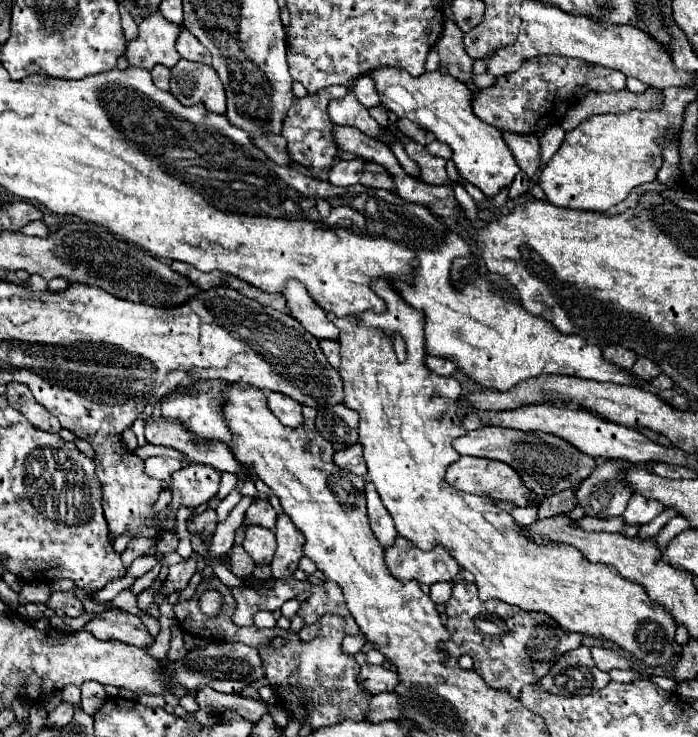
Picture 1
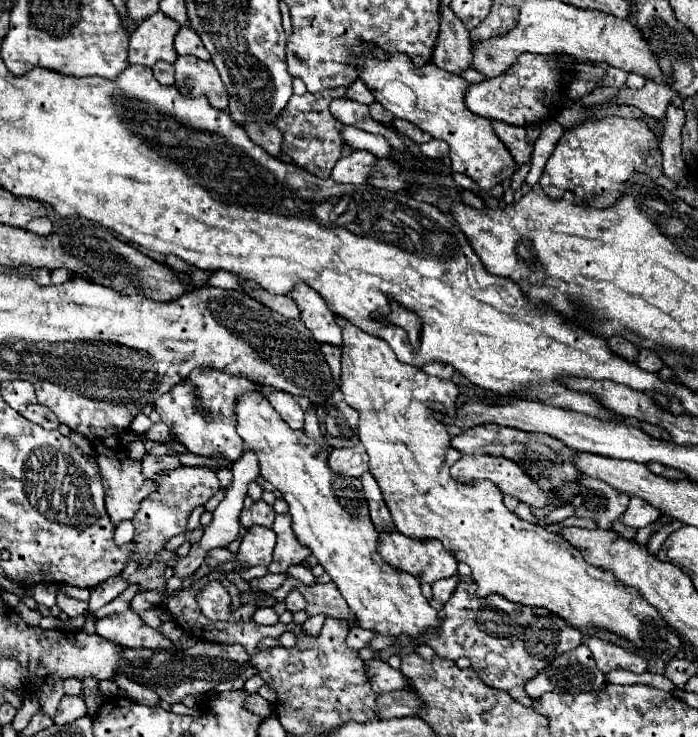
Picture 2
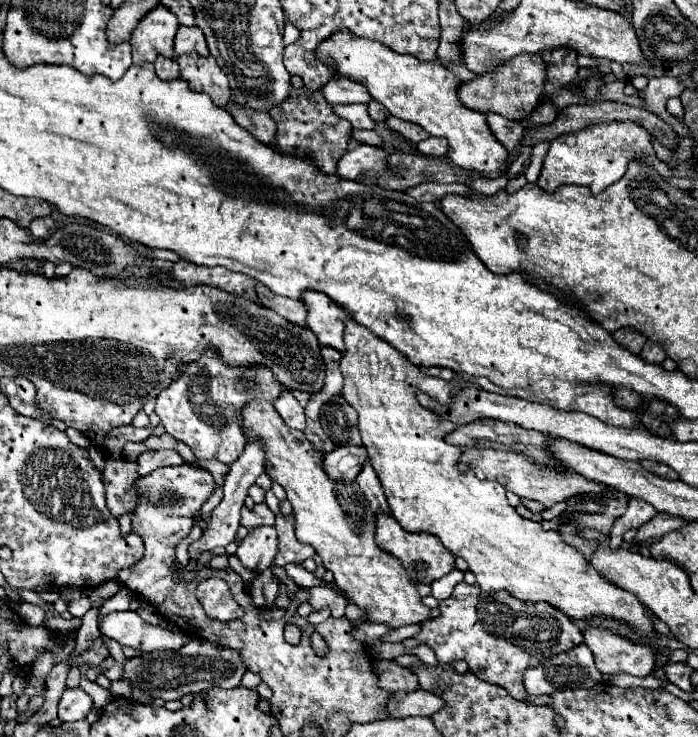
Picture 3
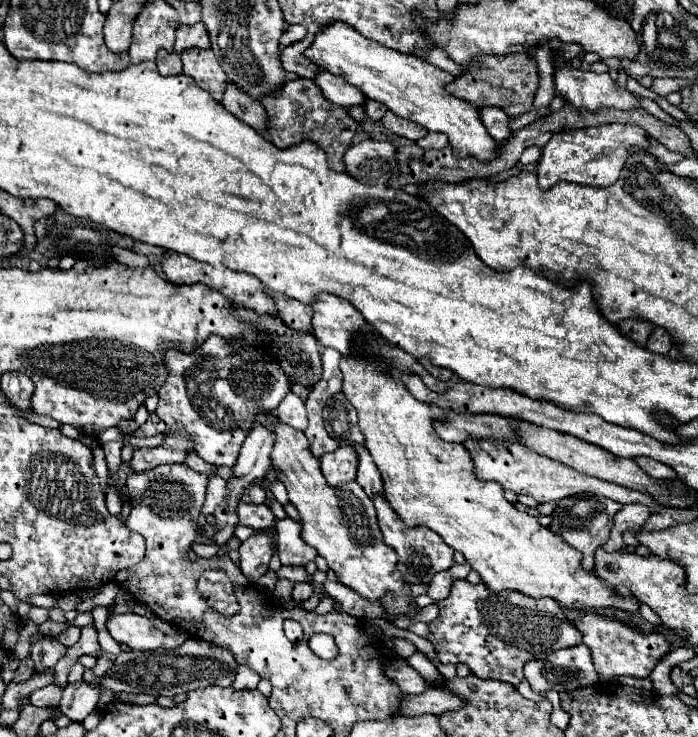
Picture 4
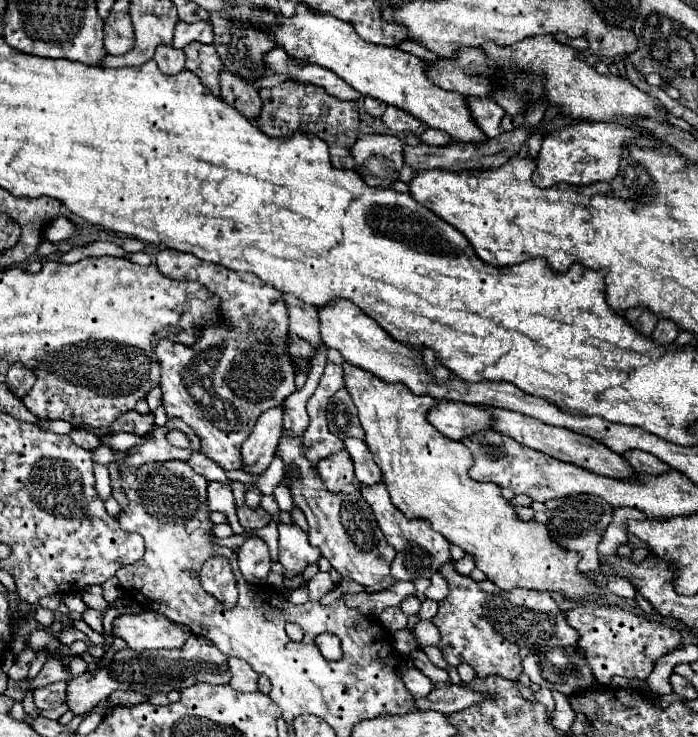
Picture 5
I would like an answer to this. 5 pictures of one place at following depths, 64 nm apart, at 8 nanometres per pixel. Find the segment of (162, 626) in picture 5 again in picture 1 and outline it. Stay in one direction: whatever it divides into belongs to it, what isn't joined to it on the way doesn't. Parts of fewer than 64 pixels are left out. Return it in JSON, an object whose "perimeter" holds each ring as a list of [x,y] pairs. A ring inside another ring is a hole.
{"perimeter":[[[110,608],[100,616],[94,616],[84,630],[92,632],[98,640],[118,640],[138,648],[148,648],[154,644],[154,636],[148,632],[142,620],[118,608]]]}

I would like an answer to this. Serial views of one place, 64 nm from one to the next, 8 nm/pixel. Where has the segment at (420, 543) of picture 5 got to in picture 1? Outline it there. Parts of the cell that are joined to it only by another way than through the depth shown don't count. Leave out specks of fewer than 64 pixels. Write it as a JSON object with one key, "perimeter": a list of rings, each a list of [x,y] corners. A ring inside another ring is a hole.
{"perimeter":[[[398,536],[396,544],[384,552],[384,562],[398,580],[418,580],[428,586],[436,582],[450,582],[460,572],[458,562],[442,546],[434,546],[424,552],[402,536]]]}

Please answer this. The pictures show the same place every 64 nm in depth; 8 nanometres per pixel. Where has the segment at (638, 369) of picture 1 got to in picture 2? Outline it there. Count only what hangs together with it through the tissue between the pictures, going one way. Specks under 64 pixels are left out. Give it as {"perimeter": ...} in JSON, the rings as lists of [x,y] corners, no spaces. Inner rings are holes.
{"perimeter":[[[642,348],[640,350],[640,354],[638,354],[638,360],[636,360],[636,364],[640,366],[640,368],[644,368],[644,370],[652,370],[652,372],[658,372],[660,368],[662,368],[662,358],[654,352],[654,350],[648,350],[648,348]]]}

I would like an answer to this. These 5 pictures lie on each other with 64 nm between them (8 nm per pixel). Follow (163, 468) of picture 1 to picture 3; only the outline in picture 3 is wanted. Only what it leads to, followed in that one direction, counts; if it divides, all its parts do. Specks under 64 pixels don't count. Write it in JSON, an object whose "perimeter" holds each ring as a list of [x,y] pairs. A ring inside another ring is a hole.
{"perimeter":[[[146,450],[136,460],[140,476],[146,476],[152,470],[162,468],[162,466],[178,466],[182,462],[184,460],[182,460],[182,456],[176,450]]]}

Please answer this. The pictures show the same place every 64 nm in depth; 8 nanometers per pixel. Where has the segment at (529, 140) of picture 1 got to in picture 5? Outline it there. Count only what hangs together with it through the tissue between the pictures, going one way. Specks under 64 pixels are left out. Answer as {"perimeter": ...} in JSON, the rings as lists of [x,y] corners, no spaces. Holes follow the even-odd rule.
{"perimeter":[[[468,96],[466,98],[466,104],[468,104],[468,110],[472,114],[472,120],[476,122],[476,126],[488,136],[488,138],[496,138],[500,136],[502,128],[500,128],[500,120],[504,116],[504,110],[494,104],[492,100],[488,98],[476,98],[476,96]]]}

